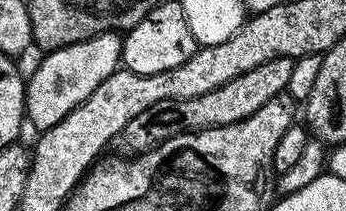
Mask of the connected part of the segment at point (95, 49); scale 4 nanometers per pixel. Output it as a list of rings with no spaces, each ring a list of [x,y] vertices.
[[[117,31],[100,33],[91,39],[46,52],[37,70],[28,74],[25,82],[25,115],[28,124],[33,124],[37,131],[44,131],[67,119],[67,115],[71,115],[71,111],[75,111],[75,107],[79,107],[79,103],[83,103],[87,95],[91,95],[91,91],[103,83],[103,79],[117,72],[122,64],[122,40],[122,34]]]

